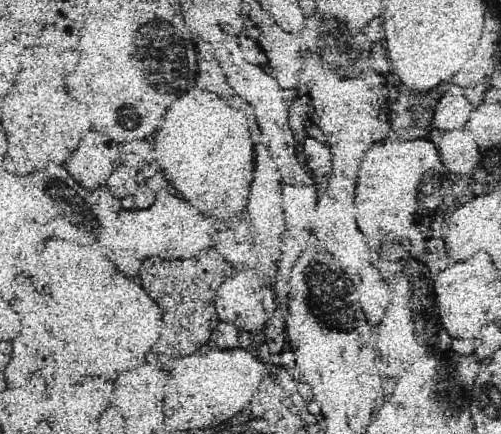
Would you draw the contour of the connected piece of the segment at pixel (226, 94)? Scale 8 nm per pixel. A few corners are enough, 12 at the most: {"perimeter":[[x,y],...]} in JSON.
{"perimeter":[[200,60],[196,86],[218,94],[246,118],[250,134],[258,140],[258,128],[250,106],[234,94],[216,66]]}

